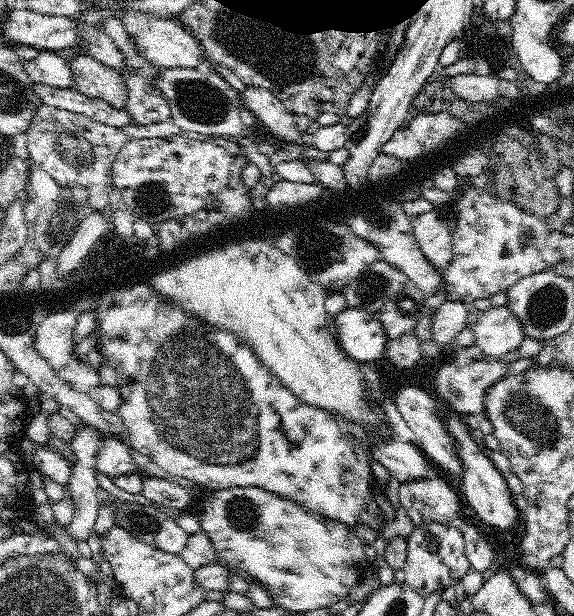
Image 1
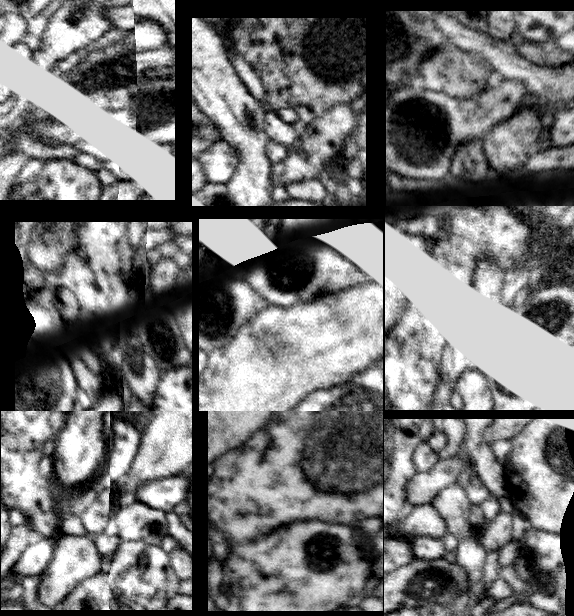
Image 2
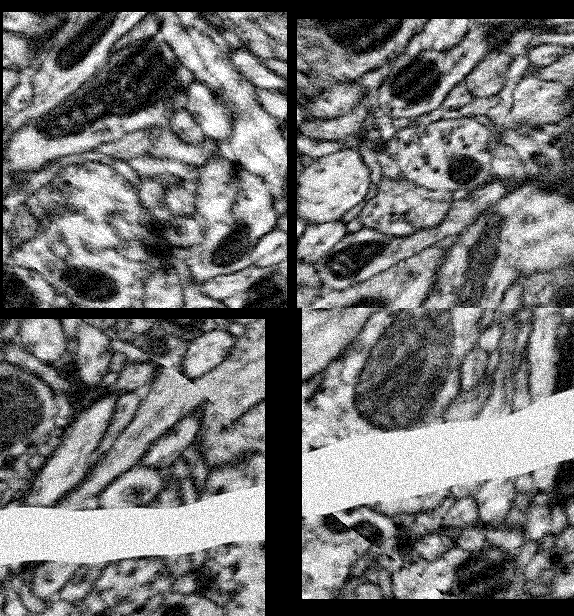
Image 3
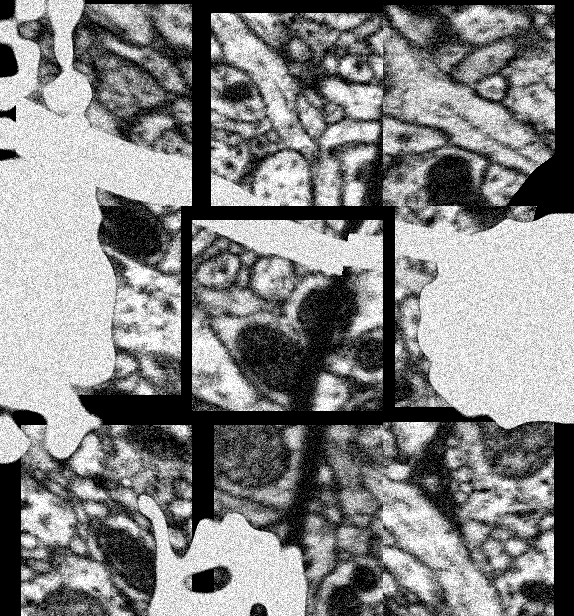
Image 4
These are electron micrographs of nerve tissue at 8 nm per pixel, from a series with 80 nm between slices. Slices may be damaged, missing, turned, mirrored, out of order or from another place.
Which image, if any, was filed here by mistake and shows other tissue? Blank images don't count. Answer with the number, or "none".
none

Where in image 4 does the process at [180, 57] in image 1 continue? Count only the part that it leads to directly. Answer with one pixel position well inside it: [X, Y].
[186, 30]

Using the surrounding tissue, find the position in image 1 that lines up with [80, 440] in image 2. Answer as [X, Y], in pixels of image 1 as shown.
[478, 477]

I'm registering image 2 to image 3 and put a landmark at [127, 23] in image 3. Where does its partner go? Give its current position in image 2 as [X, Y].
[151, 44]

